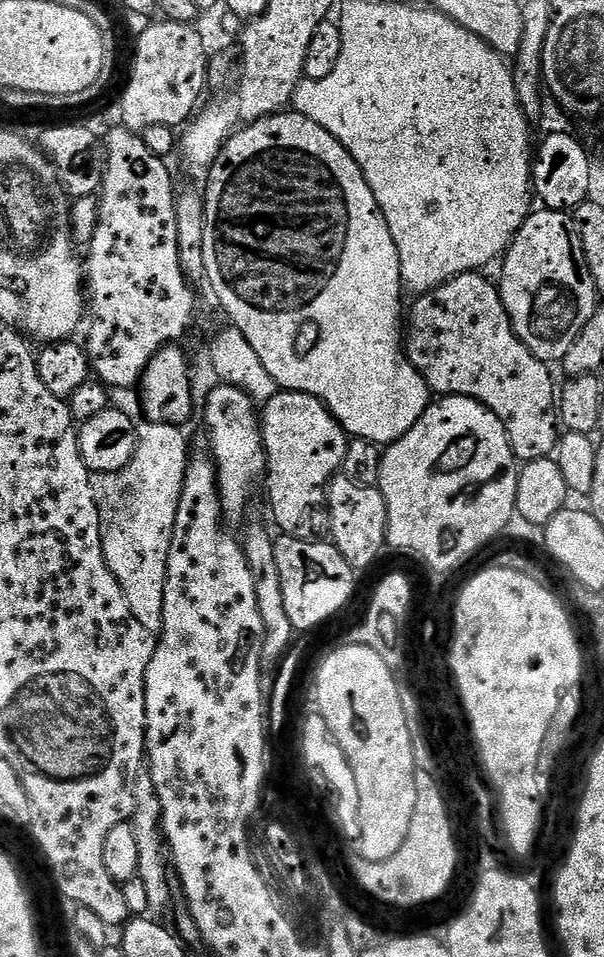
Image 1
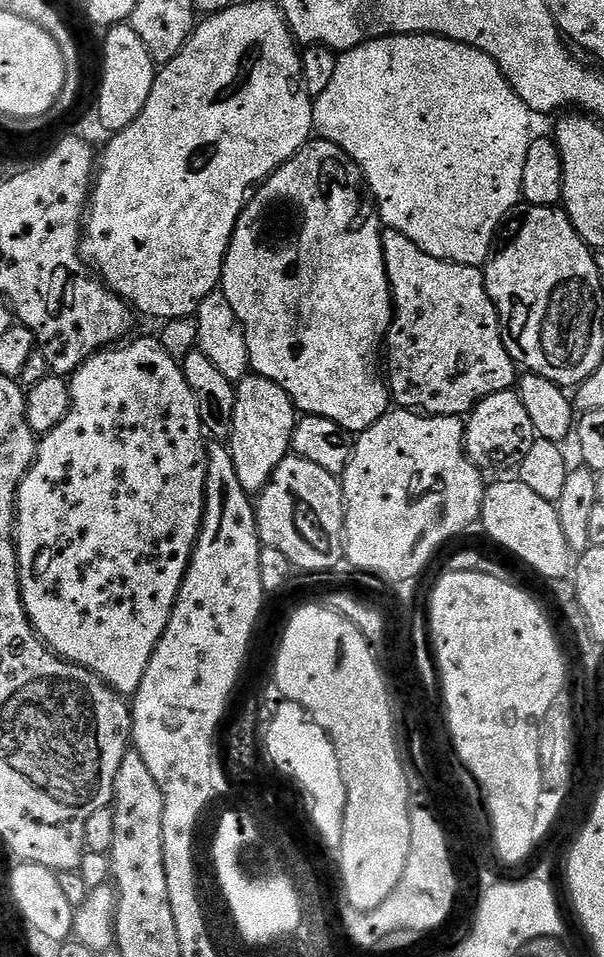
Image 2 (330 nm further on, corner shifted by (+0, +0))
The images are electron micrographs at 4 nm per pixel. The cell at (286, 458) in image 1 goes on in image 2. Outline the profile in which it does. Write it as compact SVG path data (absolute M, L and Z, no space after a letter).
M248 374L236 384L236 400L232 404L232 427L226 437L226 447L234 474L242 482L242 490L259 494L268 485L274 470L290 454L292 435L298 419L298 409L292 399L270 378Z

